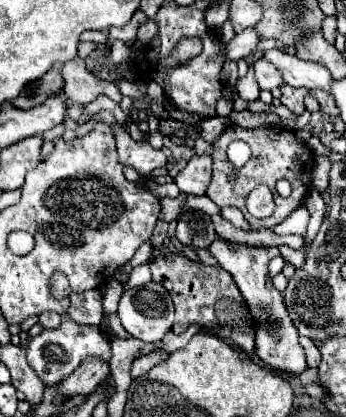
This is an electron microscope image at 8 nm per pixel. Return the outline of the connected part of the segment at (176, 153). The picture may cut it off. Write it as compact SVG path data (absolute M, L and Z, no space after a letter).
M167 136L164 137L164 146L171 151L172 156L176 159L177 166L173 166L169 171L169 175L175 178L180 170L187 165L190 158L194 156L194 152L190 146L174 144Z

